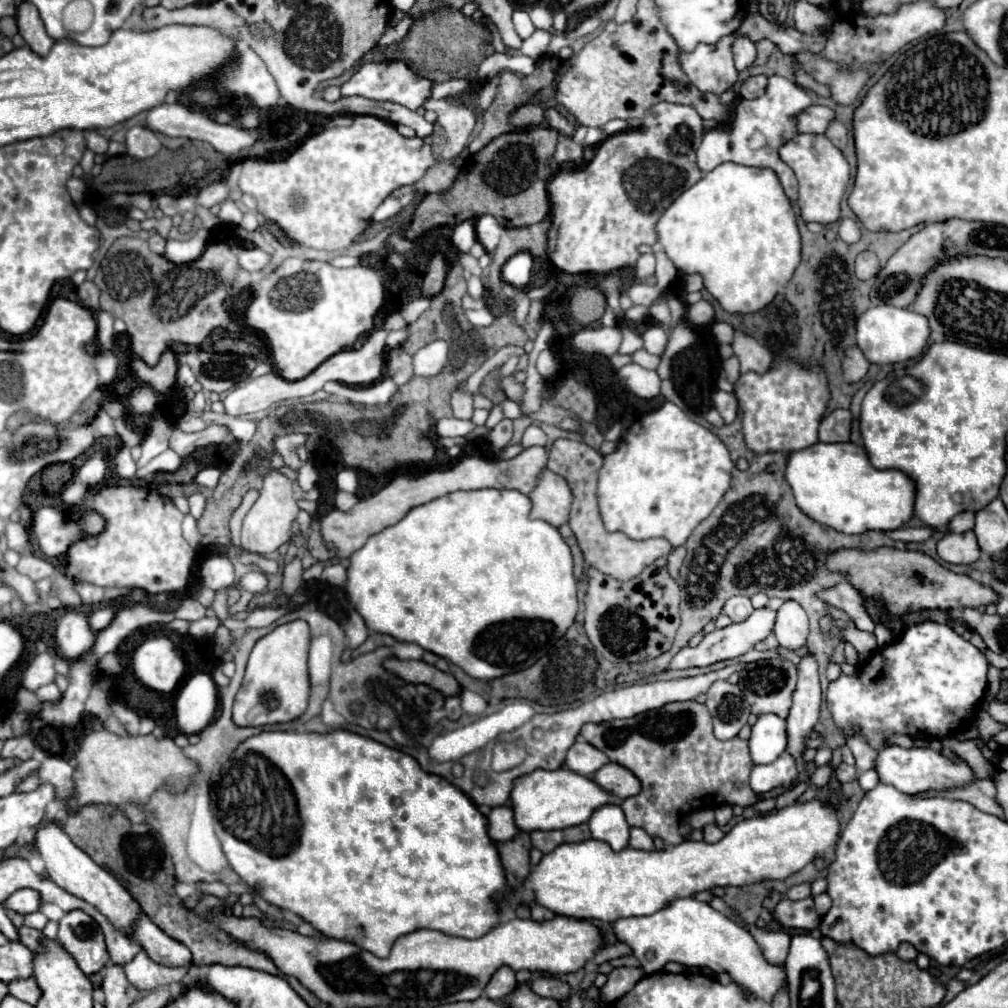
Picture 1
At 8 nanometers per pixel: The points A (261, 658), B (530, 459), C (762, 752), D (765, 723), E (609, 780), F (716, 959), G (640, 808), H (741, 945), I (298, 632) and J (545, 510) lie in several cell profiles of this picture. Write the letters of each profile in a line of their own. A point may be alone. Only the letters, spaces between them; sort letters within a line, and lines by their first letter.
A I
B
C D
E
F H
G
J

